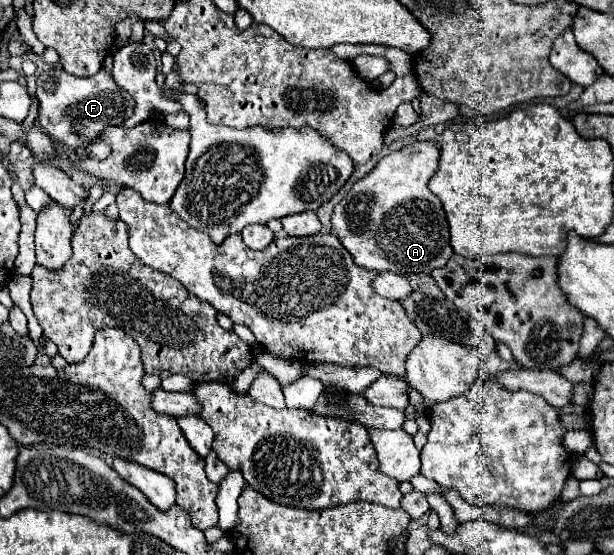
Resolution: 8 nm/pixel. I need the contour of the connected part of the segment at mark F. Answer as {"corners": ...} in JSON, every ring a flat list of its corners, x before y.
{"corners":[[51,68,37,78,39,124,43,130,71,150,85,150,91,142,101,140,101,132,111,126,121,126,133,114,133,98,119,88,113,74,101,68,97,74,79,78,63,68]]}

